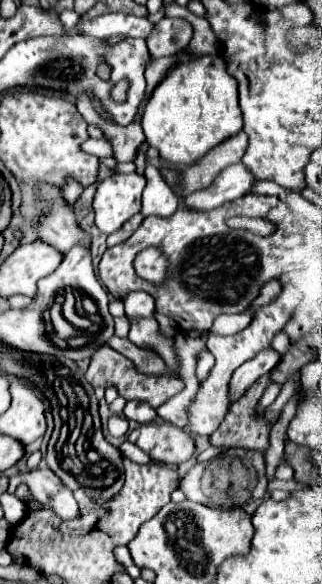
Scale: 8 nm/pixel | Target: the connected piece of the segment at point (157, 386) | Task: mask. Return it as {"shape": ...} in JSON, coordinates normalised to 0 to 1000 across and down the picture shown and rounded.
{"shape":[[[317,591],[286,604],[280,628],[267,635],[267,649],[286,663],[360,663],[366,676],[385,680],[391,687],[404,687],[404,683],[453,687],[460,693],[472,693],[472,700],[491,700],[503,690],[516,690],[528,680],[540,680],[547,673],[559,673],[571,666],[571,652],[559,652],[559,649],[435,639],[404,615],[391,615],[379,604],[354,601],[335,591]]]}

